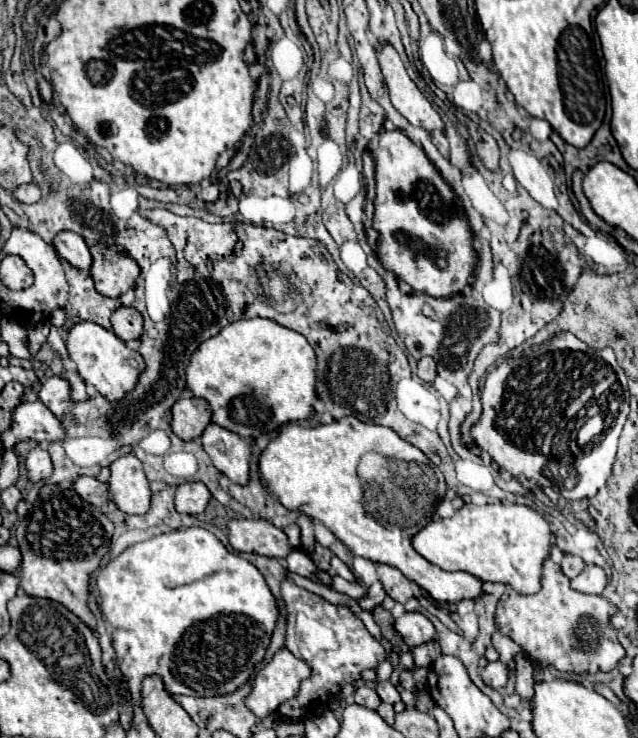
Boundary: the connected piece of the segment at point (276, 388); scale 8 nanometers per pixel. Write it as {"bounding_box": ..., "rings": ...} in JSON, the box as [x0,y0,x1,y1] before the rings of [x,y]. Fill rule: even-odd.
{"bounding_box":[185,319,315,437],"rings":[[[245,319],[223,327],[215,337],[203,341],[185,367],[187,389],[193,397],[205,399],[211,409],[211,423],[241,437],[259,437],[289,421],[303,421],[313,415],[315,401],[315,353],[301,333],[295,333],[271,319]]]}

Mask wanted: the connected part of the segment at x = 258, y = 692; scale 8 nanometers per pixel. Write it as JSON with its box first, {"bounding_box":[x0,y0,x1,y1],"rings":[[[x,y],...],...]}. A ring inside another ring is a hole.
{"bounding_box":[245,649,311,719],"rings":[[[279,649],[273,659],[261,667],[253,679],[245,707],[259,719],[269,717],[299,691],[299,683],[309,677],[311,669],[305,661],[293,657],[287,649]]]}

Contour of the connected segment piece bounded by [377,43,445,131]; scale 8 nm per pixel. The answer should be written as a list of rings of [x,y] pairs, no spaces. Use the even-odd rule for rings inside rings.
[[[381,43],[377,49],[377,61],[393,107],[415,127],[423,127],[427,131],[443,131],[445,125],[439,113],[411,81],[403,67],[403,61],[399,59],[399,53],[389,43]]]

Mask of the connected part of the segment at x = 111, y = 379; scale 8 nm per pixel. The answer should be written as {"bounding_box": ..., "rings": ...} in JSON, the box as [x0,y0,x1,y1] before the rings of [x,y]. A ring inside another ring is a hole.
{"bounding_box":[65,321,143,401],"rings":[[[81,321],[73,325],[65,339],[71,361],[75,361],[79,375],[87,385],[93,385],[101,395],[111,397],[111,401],[119,401],[135,387],[139,373],[143,371],[143,357],[129,349],[113,331],[103,329],[93,321]]]}

